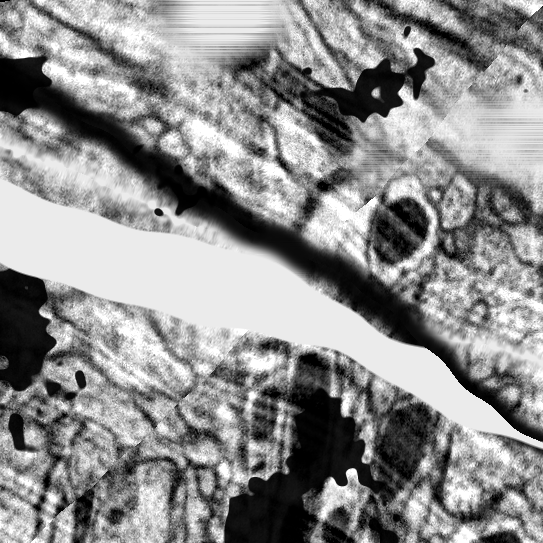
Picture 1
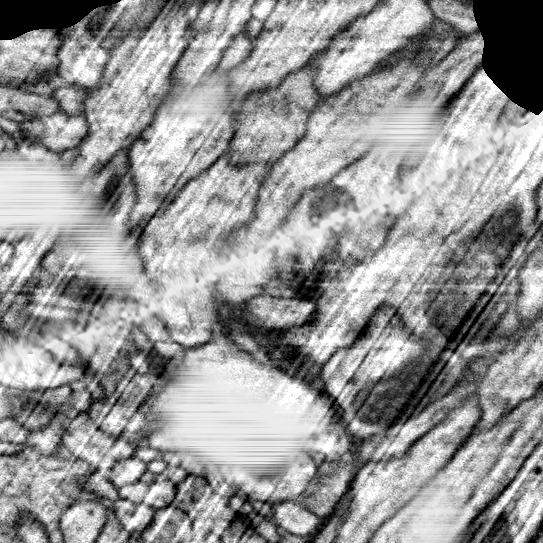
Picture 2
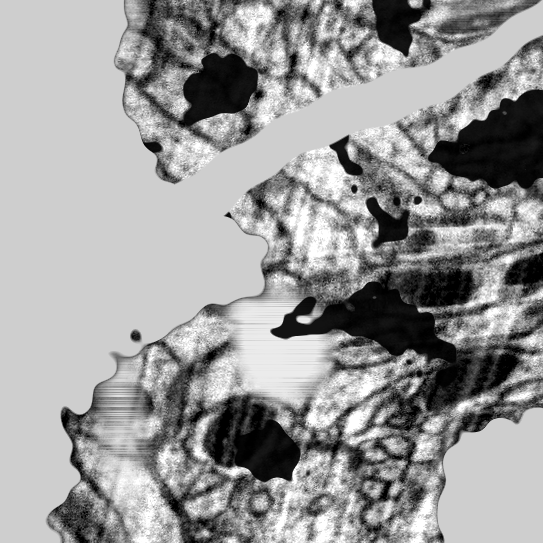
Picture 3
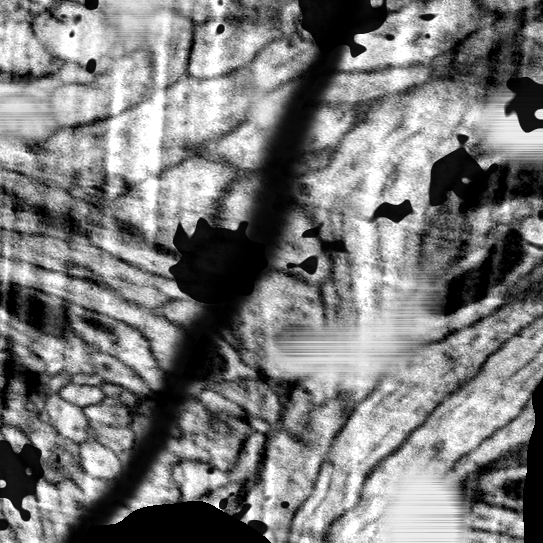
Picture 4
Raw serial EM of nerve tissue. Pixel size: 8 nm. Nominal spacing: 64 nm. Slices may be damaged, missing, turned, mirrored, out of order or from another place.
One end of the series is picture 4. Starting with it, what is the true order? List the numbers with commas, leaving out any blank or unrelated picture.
4, 3, 1, 2

